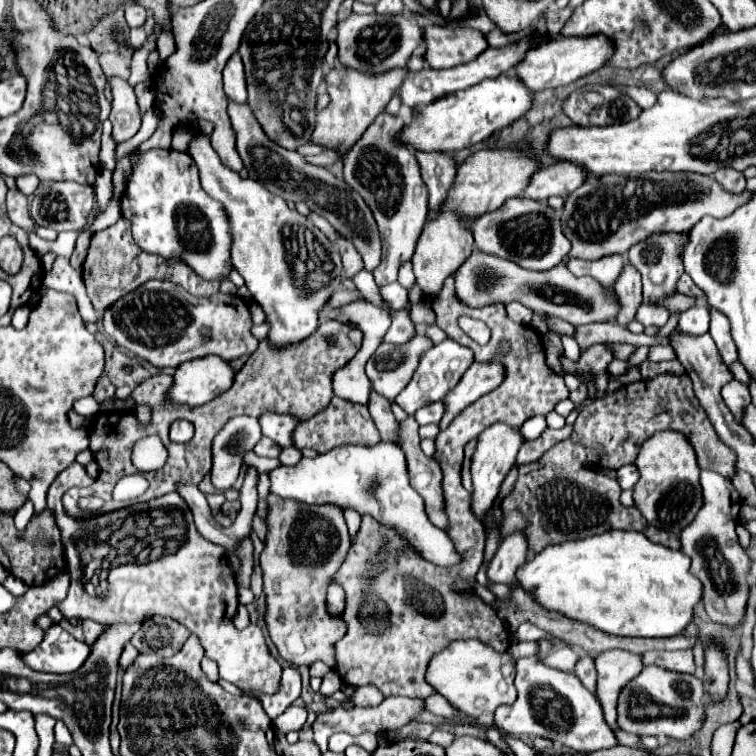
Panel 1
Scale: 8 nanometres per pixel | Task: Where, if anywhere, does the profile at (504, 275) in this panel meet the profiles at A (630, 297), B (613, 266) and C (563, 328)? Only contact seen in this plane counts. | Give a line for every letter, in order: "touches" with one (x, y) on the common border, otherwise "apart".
A: touches (617, 302)
B: touches (586, 275)
C: touches (562, 319)

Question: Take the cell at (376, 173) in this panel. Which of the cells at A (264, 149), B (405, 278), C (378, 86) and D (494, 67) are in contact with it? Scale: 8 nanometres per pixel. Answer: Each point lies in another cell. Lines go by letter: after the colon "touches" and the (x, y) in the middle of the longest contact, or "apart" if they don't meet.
A: touches (373, 217)
B: touches (400, 267)
C: touches (362, 133)
D: touches (401, 119)

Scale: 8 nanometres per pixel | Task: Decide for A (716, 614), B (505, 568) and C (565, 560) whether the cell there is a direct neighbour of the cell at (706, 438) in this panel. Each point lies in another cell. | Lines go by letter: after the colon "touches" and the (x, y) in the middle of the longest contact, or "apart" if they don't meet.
A: touches (716, 472)
B: touches (525, 537)
C: touches (606, 531)

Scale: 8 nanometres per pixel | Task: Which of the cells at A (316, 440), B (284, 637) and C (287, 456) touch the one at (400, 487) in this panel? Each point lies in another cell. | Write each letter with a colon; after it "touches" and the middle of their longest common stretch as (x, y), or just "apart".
A: touches (350, 444)
B: touches (305, 502)
C: touches (293, 464)

